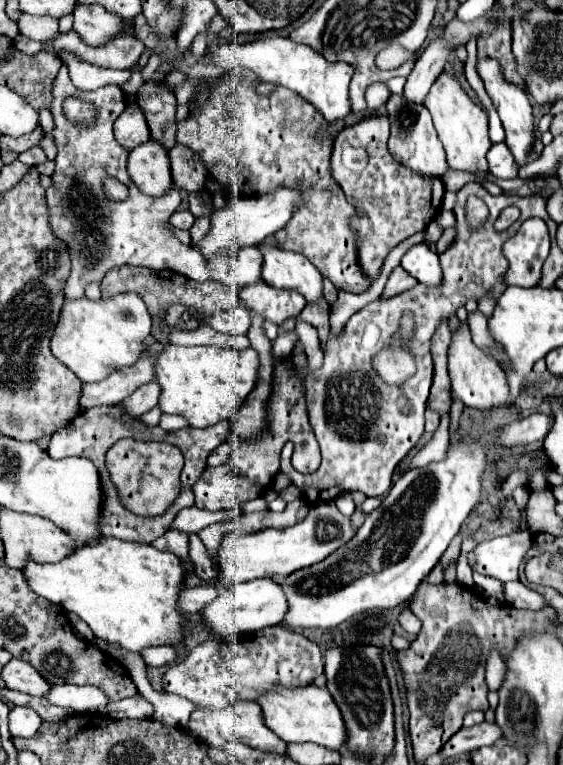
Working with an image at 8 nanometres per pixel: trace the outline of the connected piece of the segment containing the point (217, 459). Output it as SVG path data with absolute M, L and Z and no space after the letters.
M223 442L215 452L211 452L211 456L207 458L207 466L217 466L217 464L223 464L231 454L231 446L229 442Z

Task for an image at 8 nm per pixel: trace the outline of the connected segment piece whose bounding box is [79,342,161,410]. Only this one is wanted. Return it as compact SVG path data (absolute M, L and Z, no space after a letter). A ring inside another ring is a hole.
M155 342L151 348L147 348L139 362L131 368L121 368L119 372L113 372L107 380L95 382L95 384L83 384L79 394L79 406L81 410L95 408L95 406L115 406L123 398L127 398L131 392L135 392L141 384L147 384L155 378L153 372L153 356L161 350L161 344Z

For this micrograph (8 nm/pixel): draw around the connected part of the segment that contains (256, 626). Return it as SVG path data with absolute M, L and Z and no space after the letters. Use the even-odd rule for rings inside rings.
M251 580L243 584L235 584L229 590L223 590L213 602L209 602L199 614L203 618L203 624L207 626L209 634L215 640L223 640L233 634L243 632L255 632L265 626L277 626L283 622L283 616L287 612L287 600L281 590L281 586L273 580Z

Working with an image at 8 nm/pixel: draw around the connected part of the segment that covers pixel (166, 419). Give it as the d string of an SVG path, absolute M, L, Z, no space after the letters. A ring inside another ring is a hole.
M163 414L161 422L159 422L159 428L163 428L165 432L175 432L185 426L187 426L187 420L183 416L175 416L175 414Z

